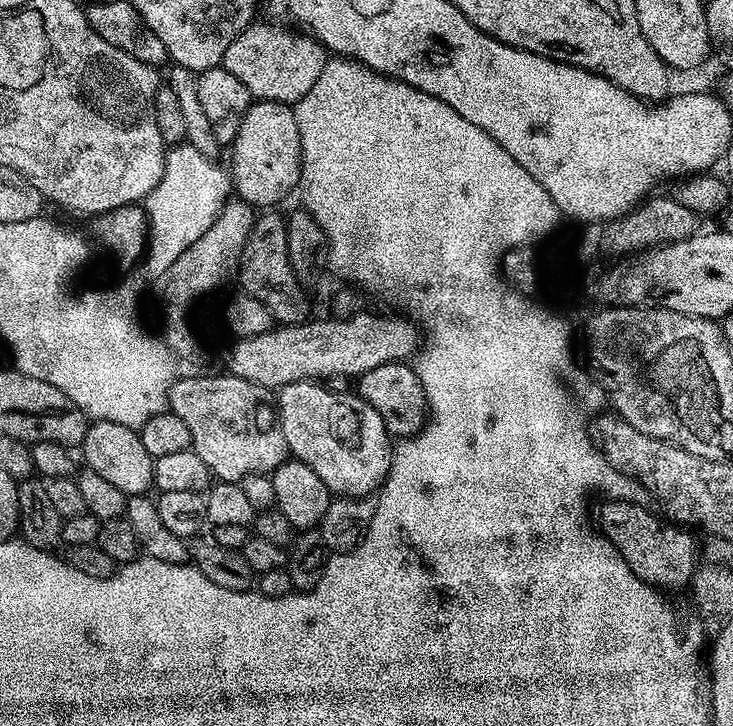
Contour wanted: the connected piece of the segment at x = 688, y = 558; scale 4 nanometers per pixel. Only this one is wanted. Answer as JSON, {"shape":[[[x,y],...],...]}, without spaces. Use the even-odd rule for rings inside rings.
{"shape":[[[604,502],[600,508],[600,524],[608,541],[626,558],[626,562],[640,580],[654,584],[661,590],[668,588],[687,589],[692,583],[698,561],[696,540],[689,529],[675,523],[663,524],[654,513],[640,504]]]}

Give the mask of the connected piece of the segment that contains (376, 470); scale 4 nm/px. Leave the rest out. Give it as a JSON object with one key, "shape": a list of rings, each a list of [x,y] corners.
{"shape":[[[299,380],[279,389],[280,429],[288,443],[288,451],[295,459],[310,466],[310,470],[314,470],[314,474],[318,474],[318,478],[326,482],[328,491],[337,497],[371,497],[388,479],[388,471],[392,468],[394,444],[389,437],[388,428],[384,425],[382,414],[378,414],[374,406],[367,404],[363,396],[331,392],[324,386],[315,380]]]}

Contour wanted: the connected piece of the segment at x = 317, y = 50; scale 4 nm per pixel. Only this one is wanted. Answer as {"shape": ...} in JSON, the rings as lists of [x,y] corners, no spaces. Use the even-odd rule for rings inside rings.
{"shape":[[[272,22],[267,23],[253,23],[236,36],[234,42],[230,42],[230,46],[226,50],[222,66],[227,72],[234,74],[234,78],[238,78],[238,82],[245,84],[256,100],[272,100],[275,104],[292,106],[306,95],[310,86],[314,86],[314,82],[318,82],[318,74],[322,74],[326,63],[326,49],[319,40],[311,35],[301,34],[299,31],[296,31],[297,33],[287,32],[284,26],[277,26]]]}

